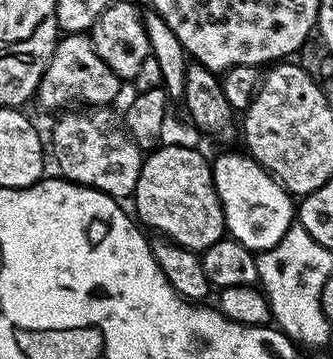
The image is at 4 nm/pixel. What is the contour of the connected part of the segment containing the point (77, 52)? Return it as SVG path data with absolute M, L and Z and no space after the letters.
M71 32L63 35L54 48L50 64L36 93L36 104L42 108L62 110L73 105L70 103L82 96L83 102L86 103L83 105L110 106L121 88L124 88L123 81L108 67L104 58L96 54L89 35L86 32Z

